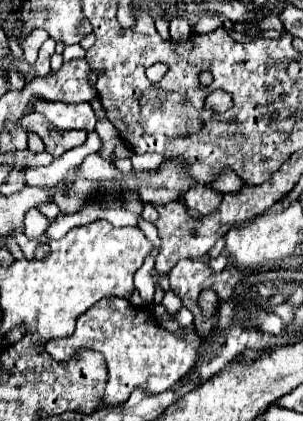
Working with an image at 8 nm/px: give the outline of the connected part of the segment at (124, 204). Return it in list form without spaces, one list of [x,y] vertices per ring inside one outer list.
[[[116,185],[114,189],[98,189],[96,195],[76,213],[60,213],[54,221],[50,221],[50,239],[60,239],[72,227],[86,225],[98,219],[110,221],[114,227],[122,225],[138,225],[138,217],[144,209],[144,201],[138,193],[126,185]]]

